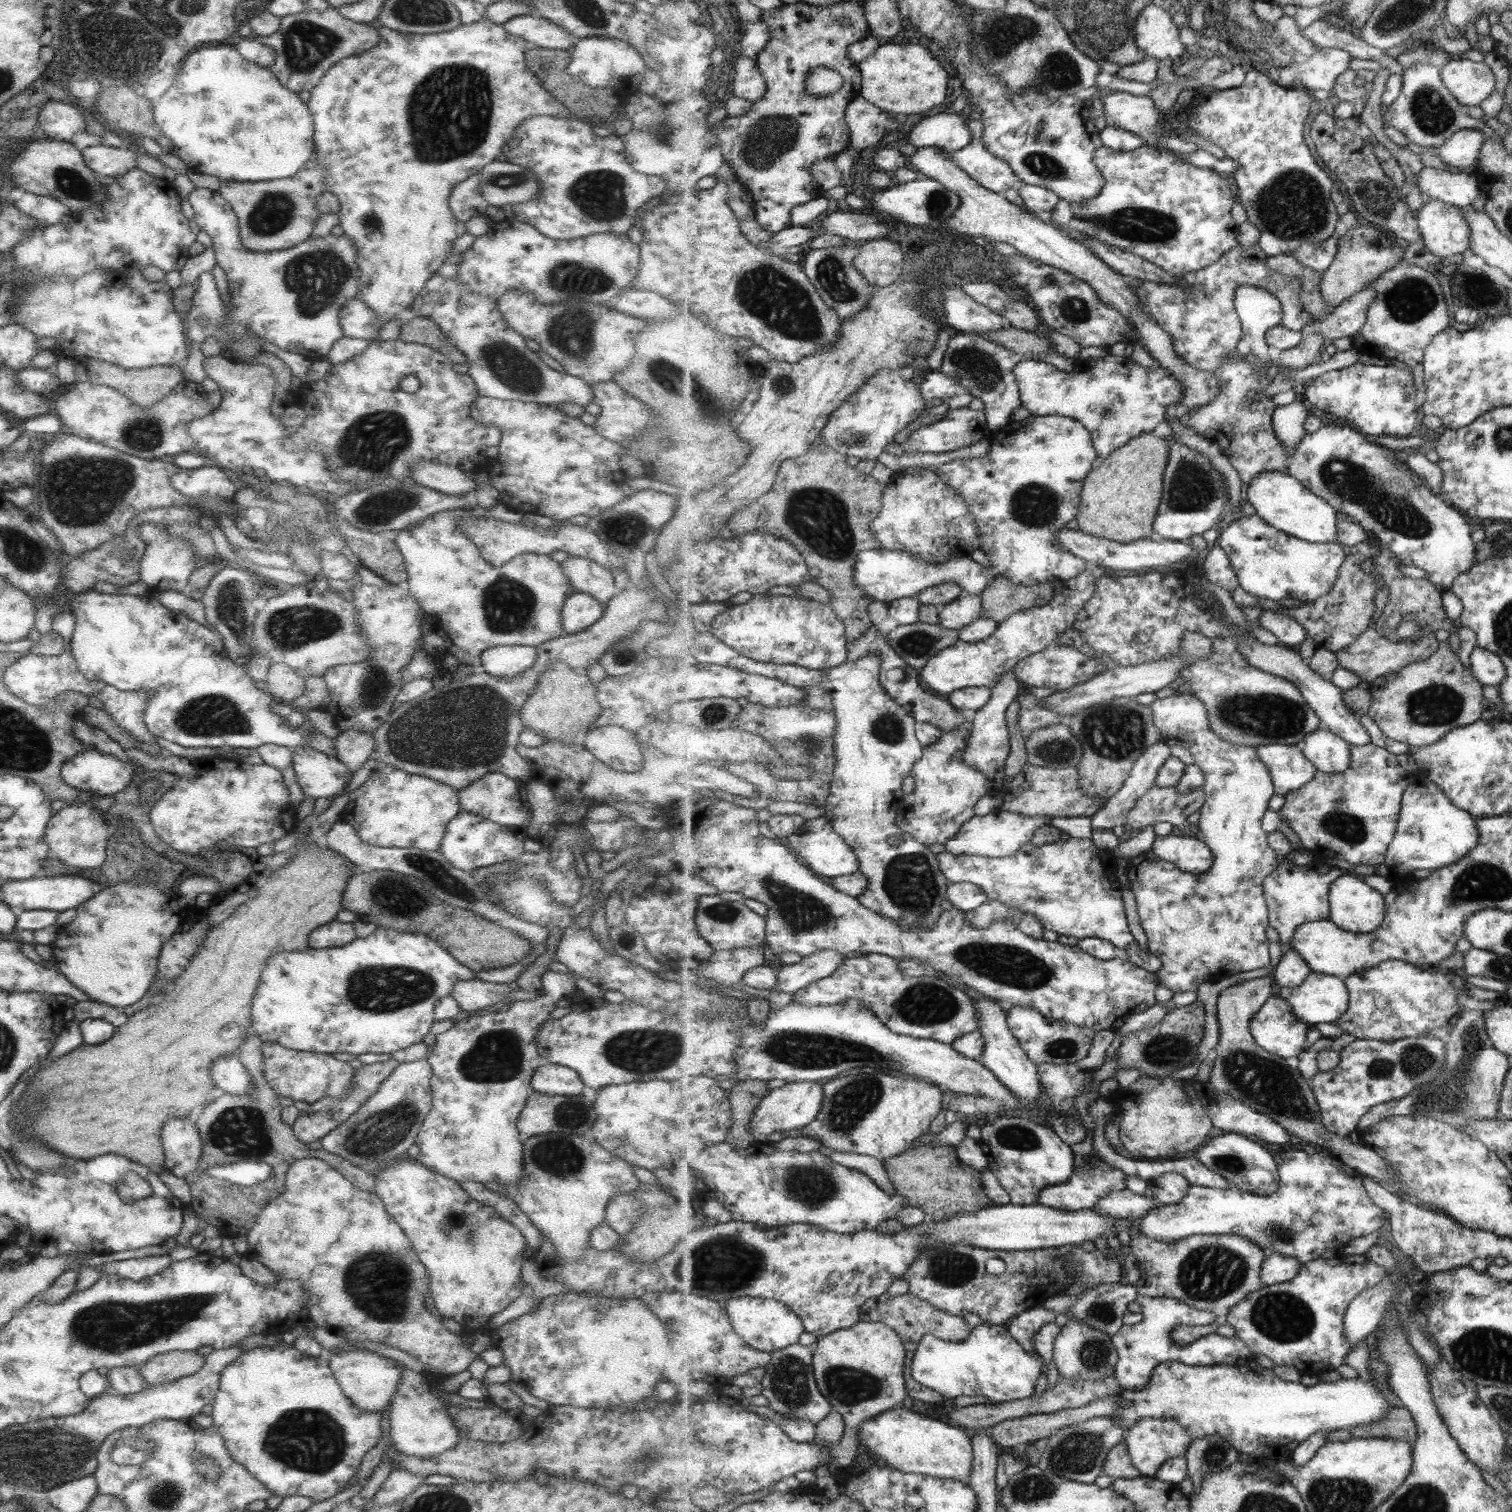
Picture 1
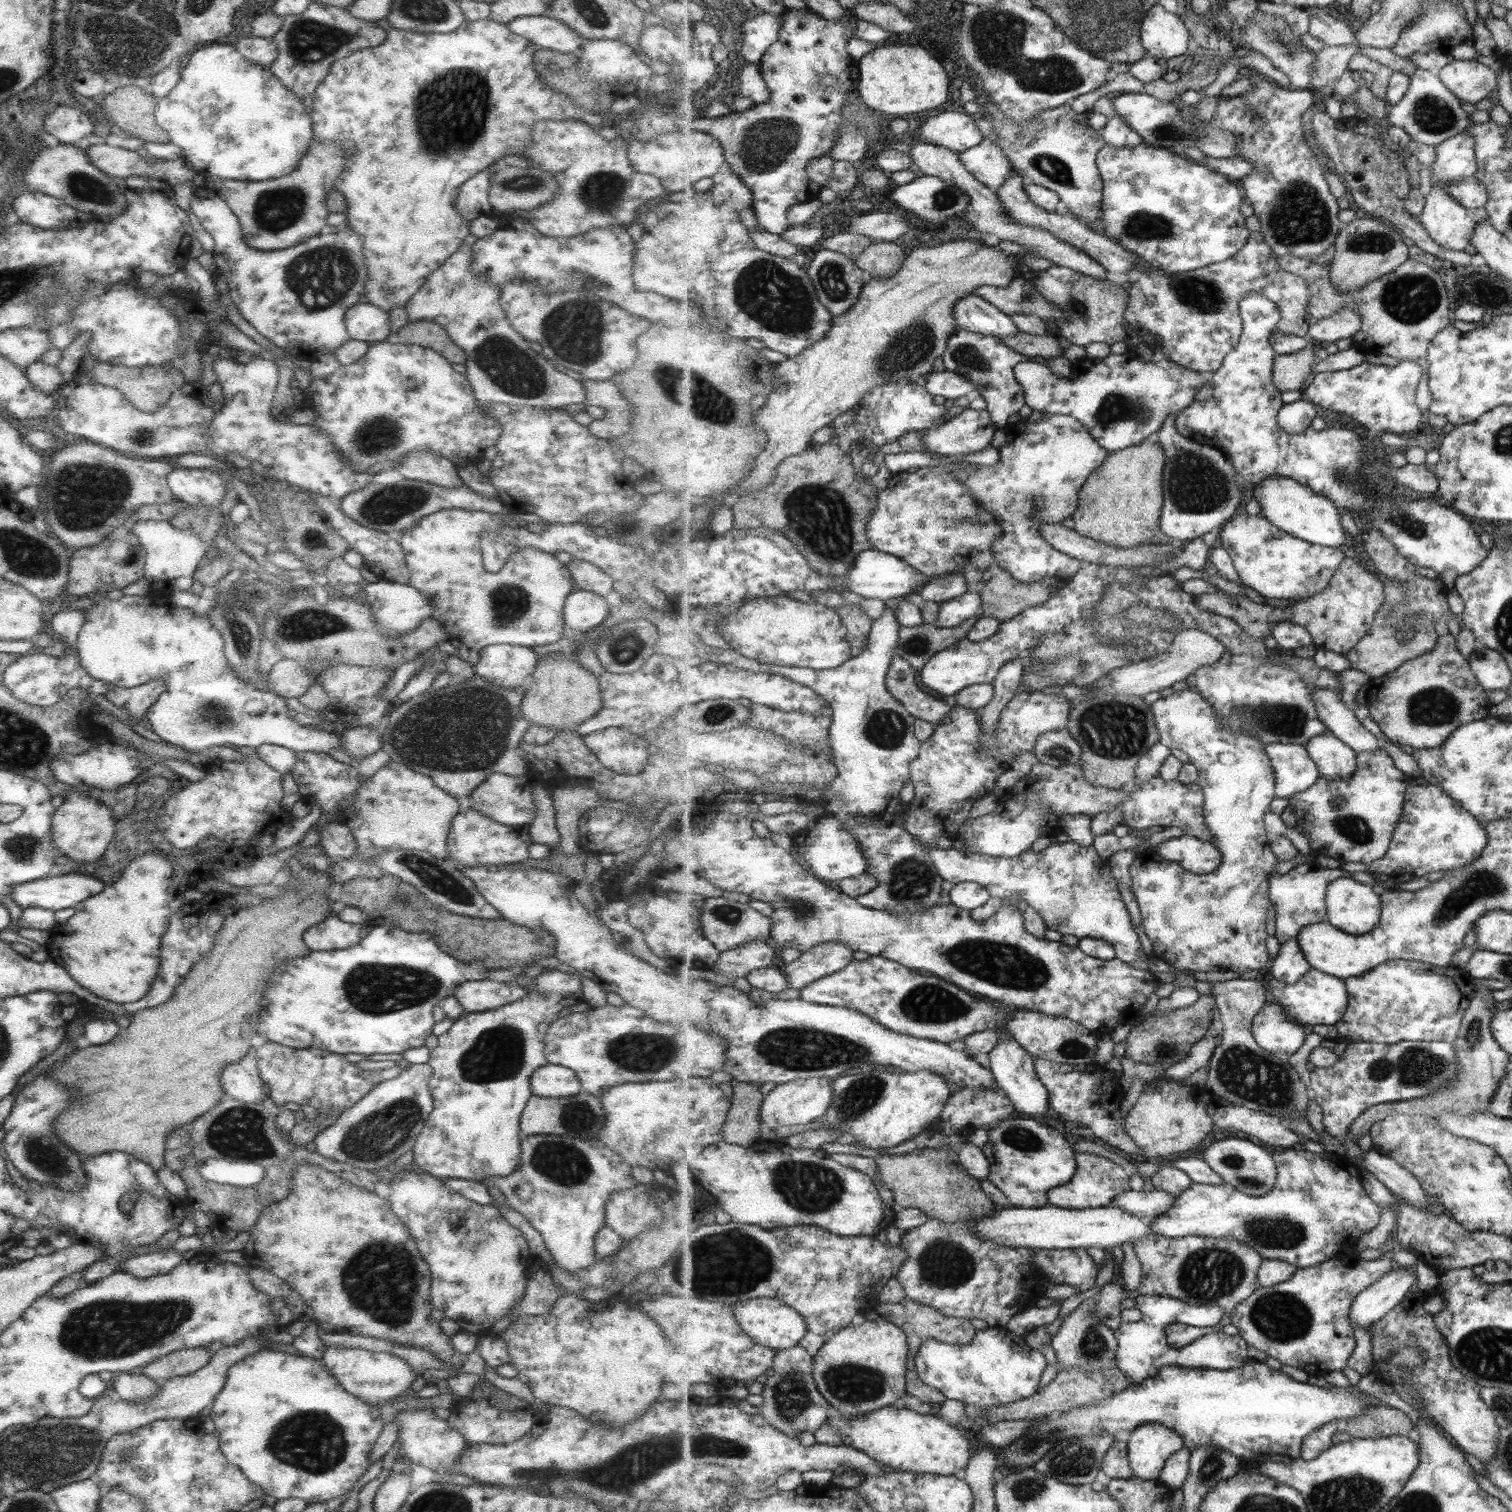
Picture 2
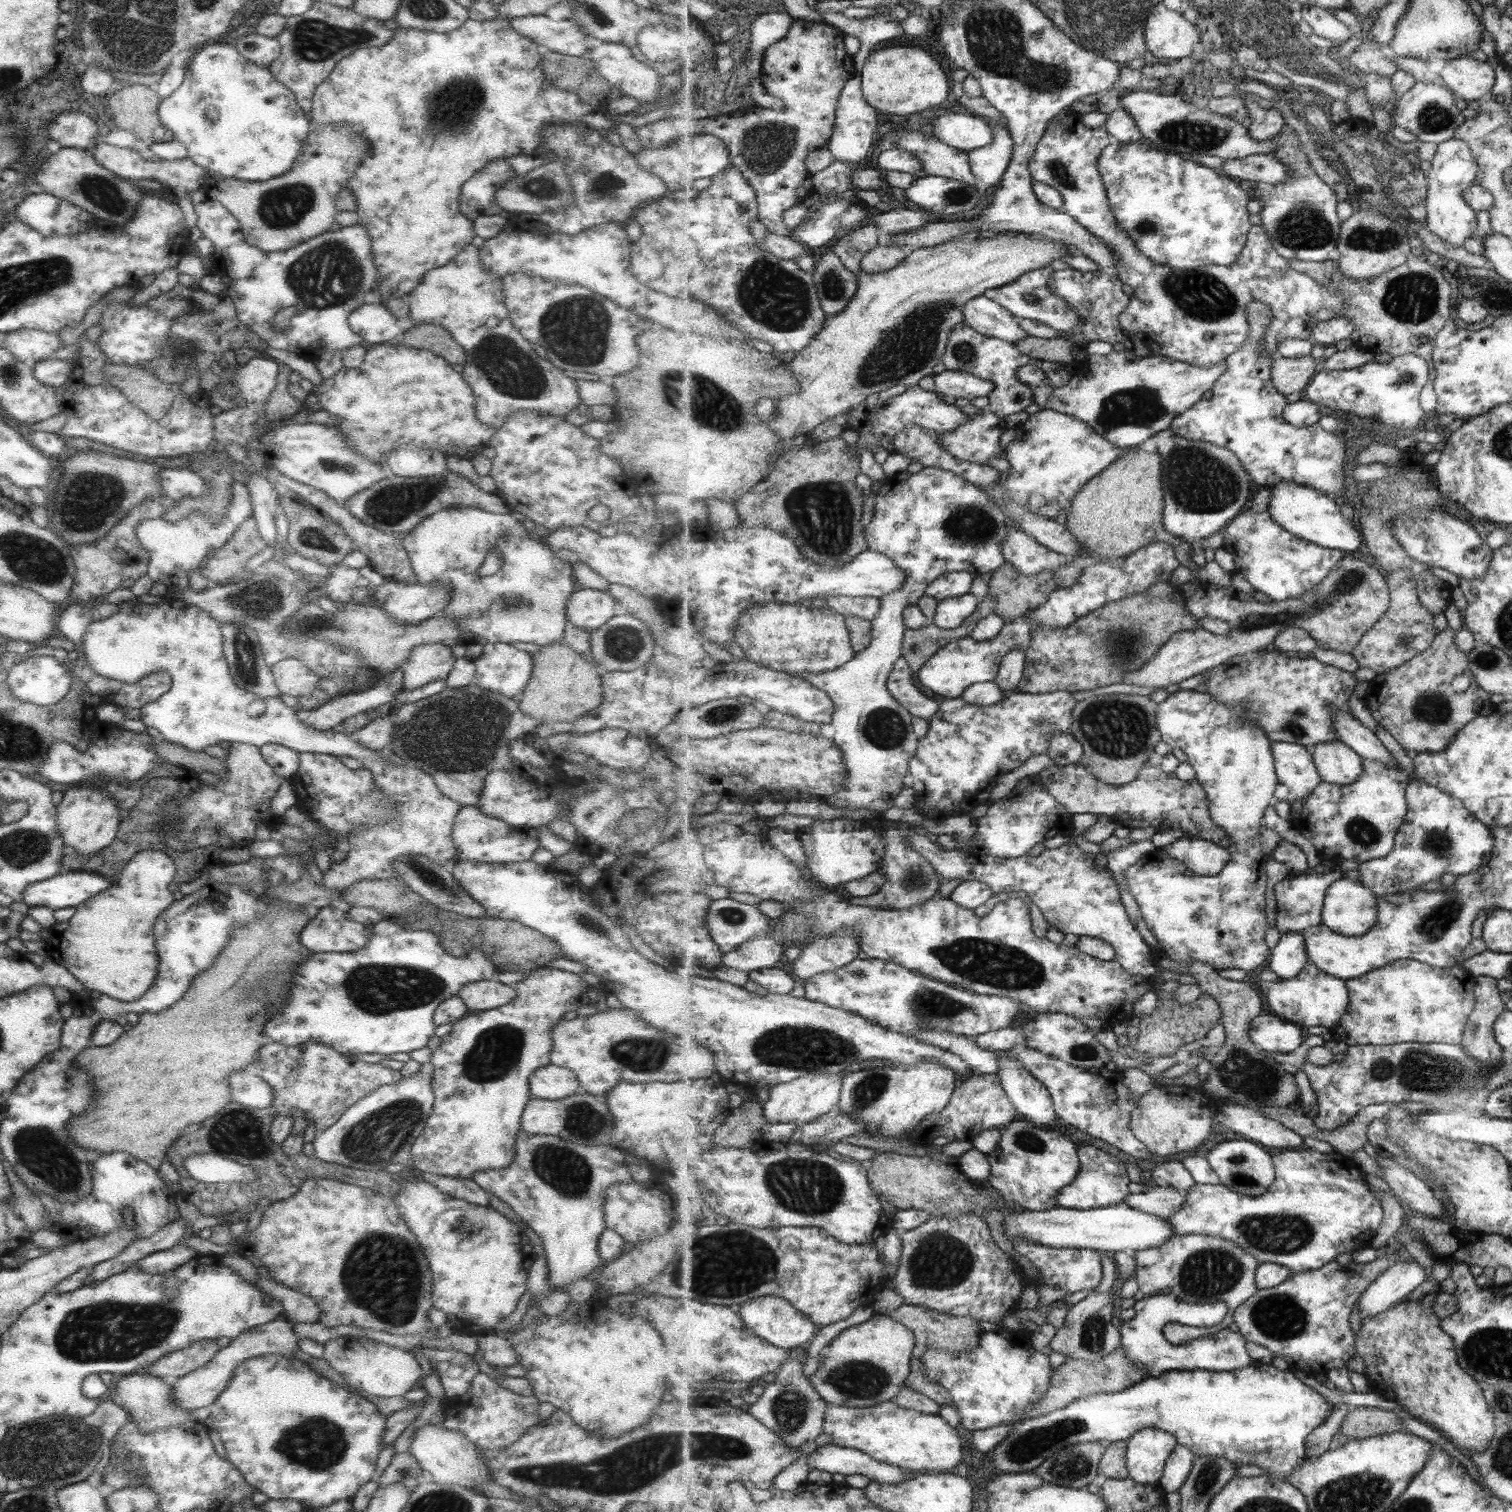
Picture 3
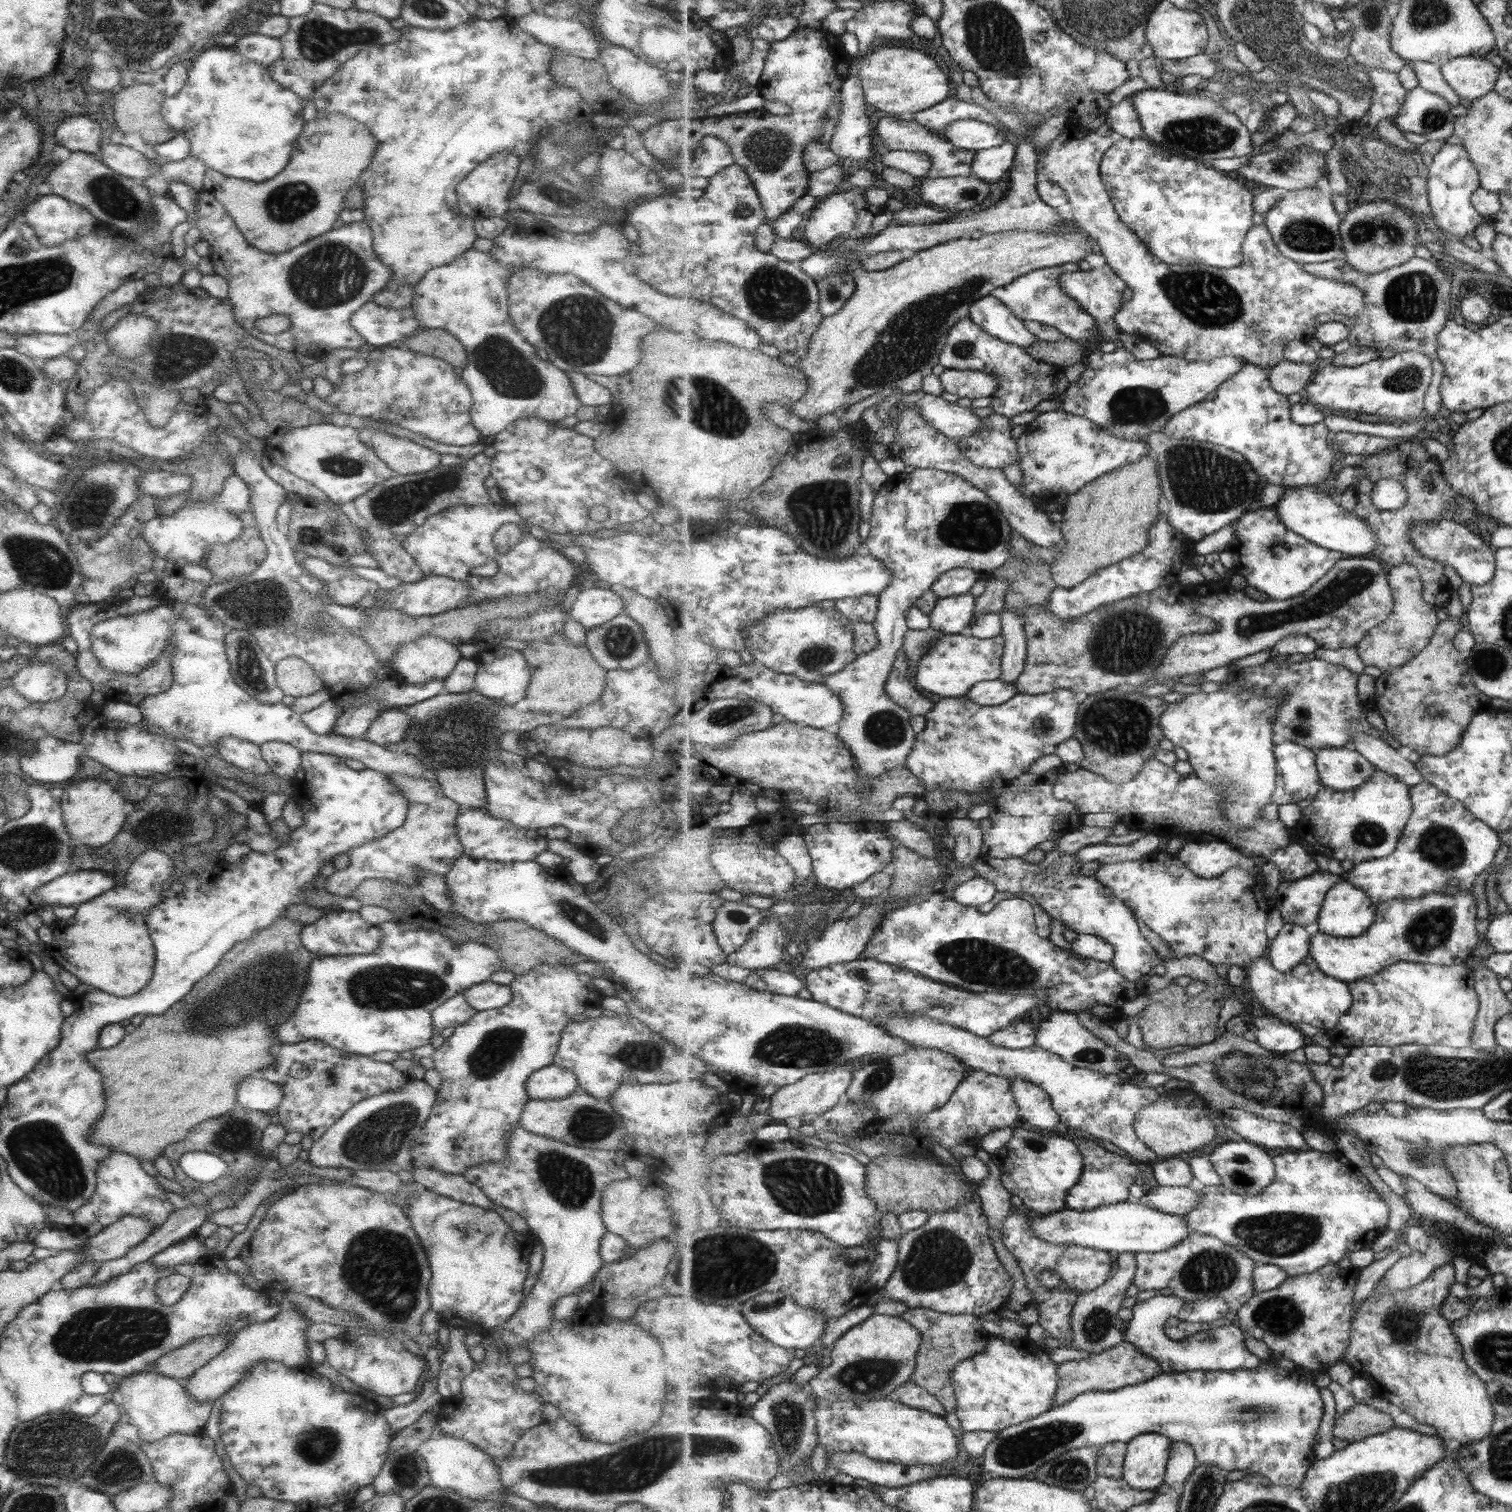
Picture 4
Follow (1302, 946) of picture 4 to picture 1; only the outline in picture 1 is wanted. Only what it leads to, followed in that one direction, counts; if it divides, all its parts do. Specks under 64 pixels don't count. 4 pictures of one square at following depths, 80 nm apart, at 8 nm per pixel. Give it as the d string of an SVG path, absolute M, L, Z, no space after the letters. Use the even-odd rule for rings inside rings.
M1288 946L1284 948L1283 955L1273 974L1274 980L1278 985L1286 986L1287 988L1297 988L1304 983L1304 980L1313 971L1301 954L1291 948L1291 946Z

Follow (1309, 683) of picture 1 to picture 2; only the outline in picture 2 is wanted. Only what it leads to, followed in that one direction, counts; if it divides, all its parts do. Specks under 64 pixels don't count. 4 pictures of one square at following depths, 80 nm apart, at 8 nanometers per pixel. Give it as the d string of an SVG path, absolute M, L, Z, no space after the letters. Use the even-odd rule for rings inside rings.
M1321 687L1312 692L1319 718L1329 732L1346 742L1357 752L1371 752L1379 748L1379 740L1371 734L1355 716L1351 706L1341 700L1341 693L1335 689Z

